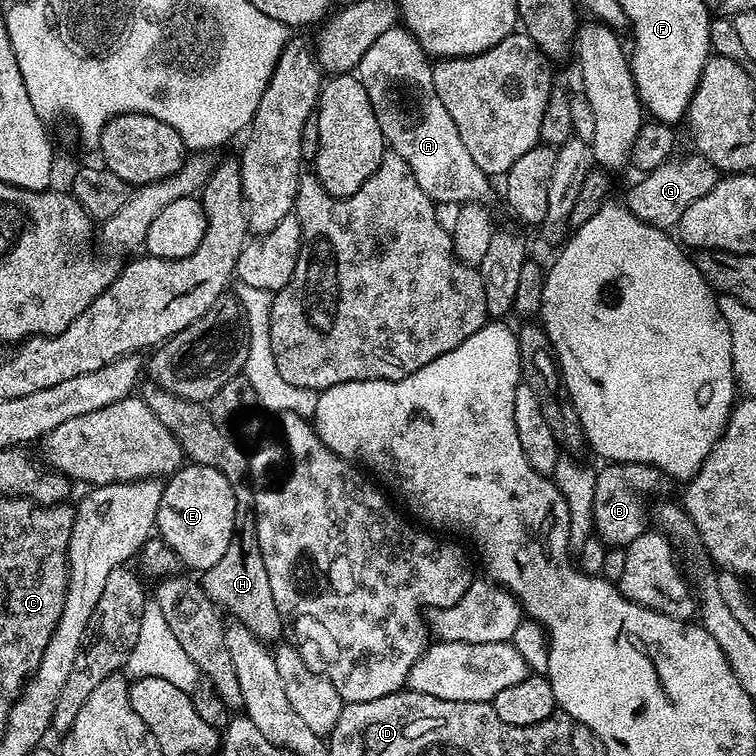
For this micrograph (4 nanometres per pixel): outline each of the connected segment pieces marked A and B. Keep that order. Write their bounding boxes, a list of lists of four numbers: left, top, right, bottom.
[[356,26,492,206],[592,462,670,548]]

